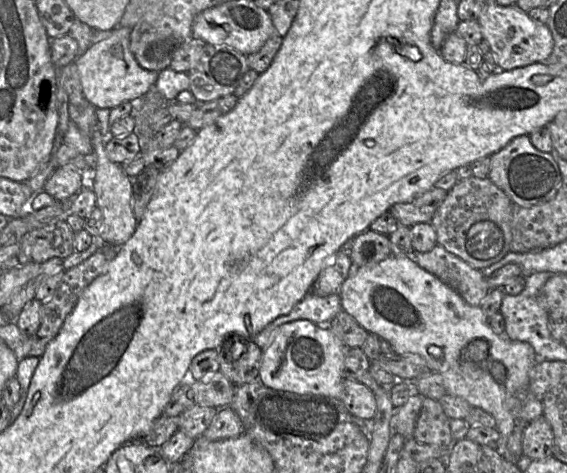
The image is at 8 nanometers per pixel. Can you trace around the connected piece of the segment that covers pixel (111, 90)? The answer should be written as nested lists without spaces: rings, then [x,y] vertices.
[[[127,27],[113,29],[108,38],[91,45],[74,61],[85,98],[96,108],[115,108],[126,101],[136,103],[152,88],[159,72],[143,69],[130,50],[130,32]]]

